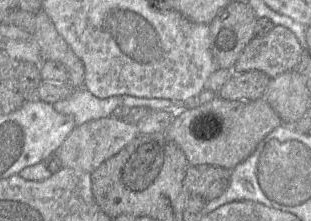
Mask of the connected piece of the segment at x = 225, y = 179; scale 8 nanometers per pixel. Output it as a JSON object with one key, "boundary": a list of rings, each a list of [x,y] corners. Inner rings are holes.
{"boundary":[[[189,165],[183,185],[188,195],[198,195],[209,202],[227,189],[231,172],[213,165]]]}

